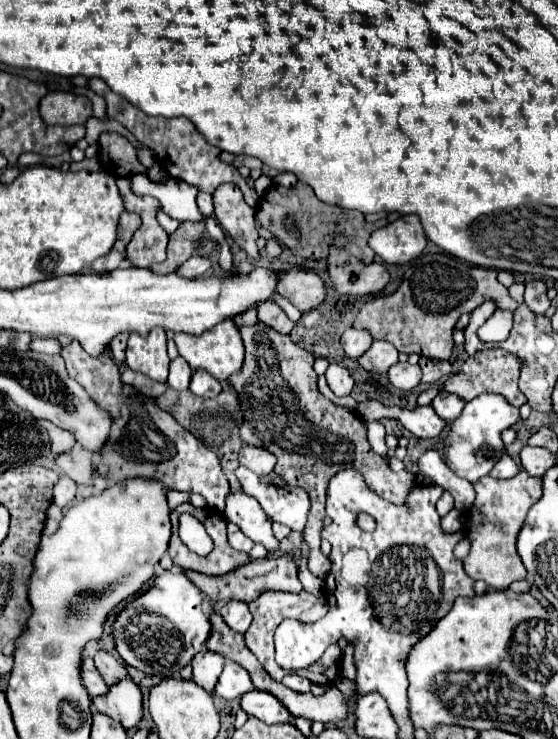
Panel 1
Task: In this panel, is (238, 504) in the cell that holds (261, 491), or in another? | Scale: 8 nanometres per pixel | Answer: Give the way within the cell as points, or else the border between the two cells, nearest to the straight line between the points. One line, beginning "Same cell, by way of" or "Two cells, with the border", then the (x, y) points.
Two cells, with the border (242, 490), (243, 494), (256, 499), (262, 506), (262, 509), (264, 509), (265, 514), (273, 522)

